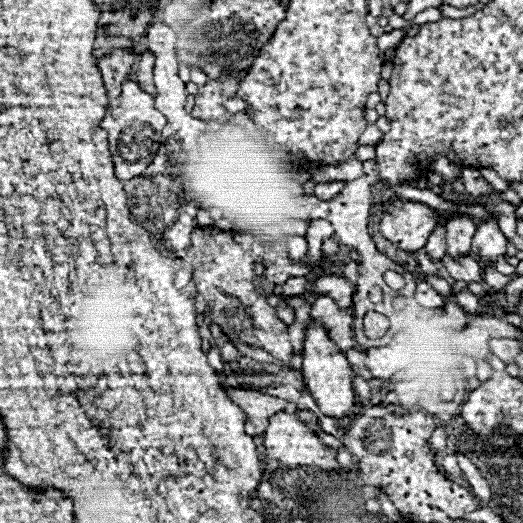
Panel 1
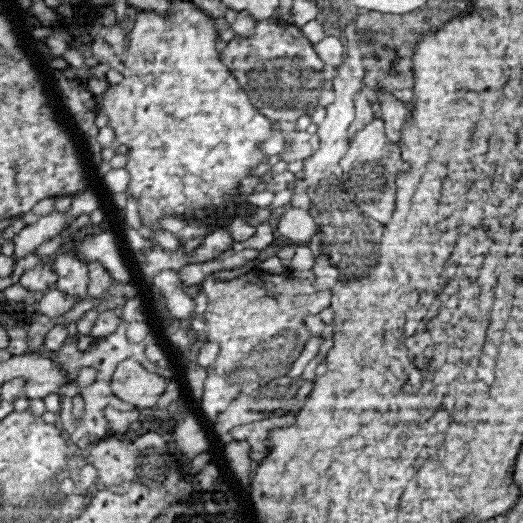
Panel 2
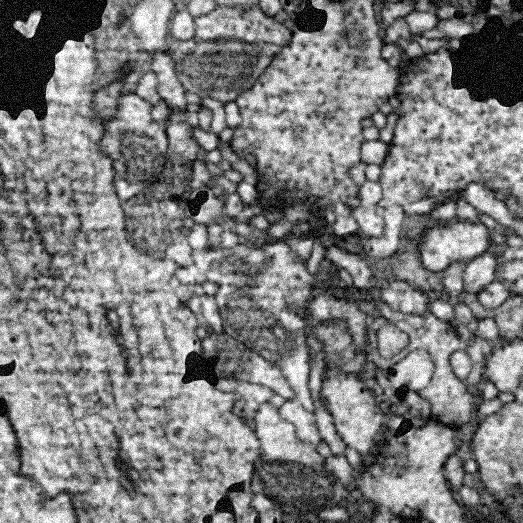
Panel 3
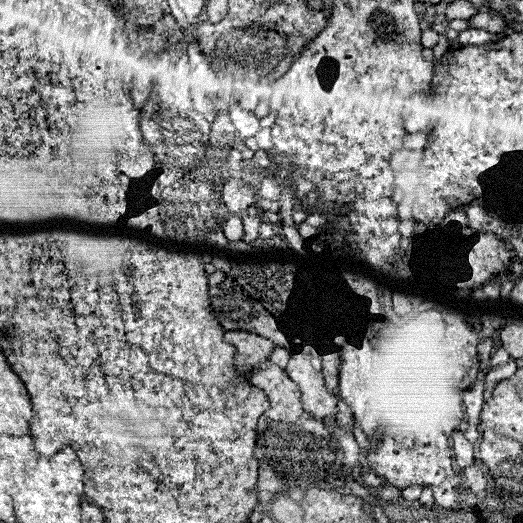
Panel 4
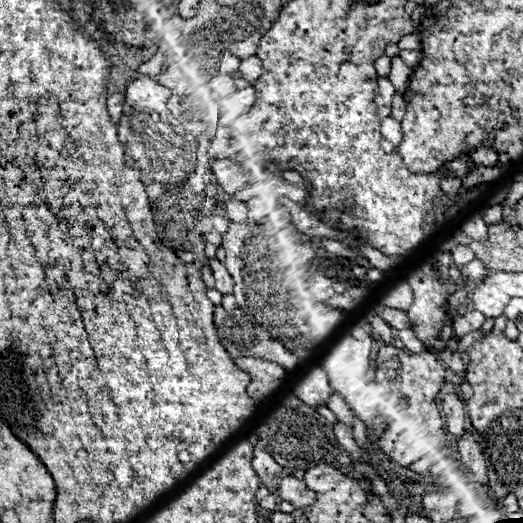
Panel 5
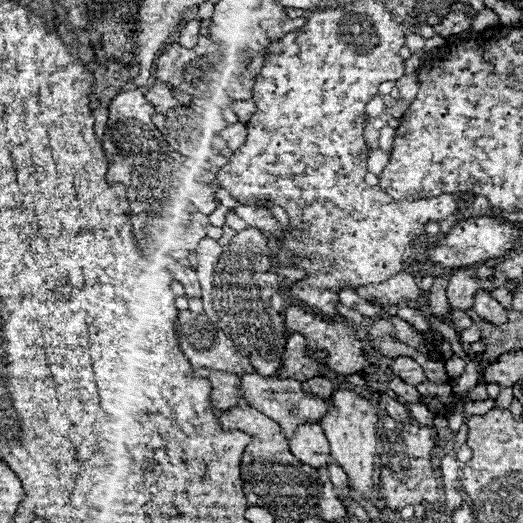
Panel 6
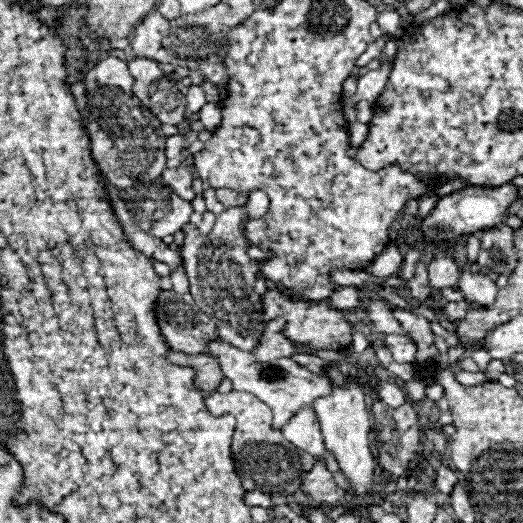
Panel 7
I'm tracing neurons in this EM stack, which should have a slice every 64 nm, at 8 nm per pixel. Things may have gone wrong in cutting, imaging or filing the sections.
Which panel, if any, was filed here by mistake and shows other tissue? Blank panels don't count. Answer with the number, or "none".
none

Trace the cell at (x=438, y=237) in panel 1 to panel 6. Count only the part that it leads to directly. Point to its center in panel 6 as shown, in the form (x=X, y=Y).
(x=439, y=305)

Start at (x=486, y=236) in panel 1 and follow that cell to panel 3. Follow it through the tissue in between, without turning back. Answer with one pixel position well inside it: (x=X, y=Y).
(x=516, y=269)

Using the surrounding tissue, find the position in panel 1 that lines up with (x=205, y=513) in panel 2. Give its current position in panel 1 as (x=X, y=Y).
(x=347, y=501)

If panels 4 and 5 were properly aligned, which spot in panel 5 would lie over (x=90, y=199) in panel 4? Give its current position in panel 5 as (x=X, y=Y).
(x=80, y=210)

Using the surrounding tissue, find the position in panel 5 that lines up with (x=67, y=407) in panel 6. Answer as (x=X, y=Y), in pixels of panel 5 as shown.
(x=97, y=405)

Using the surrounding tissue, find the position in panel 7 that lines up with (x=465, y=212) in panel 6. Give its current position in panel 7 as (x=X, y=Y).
(x=445, y=184)

